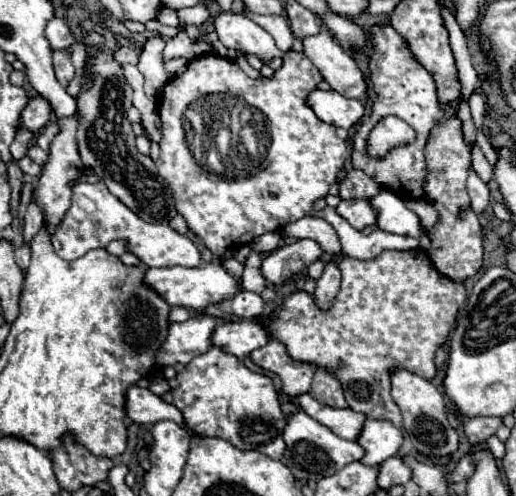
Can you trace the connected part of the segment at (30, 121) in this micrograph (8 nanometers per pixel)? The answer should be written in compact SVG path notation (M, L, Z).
M43 96L31 98L21 114L21 128L29 128L33 132L39 132L51 118L51 104Z

